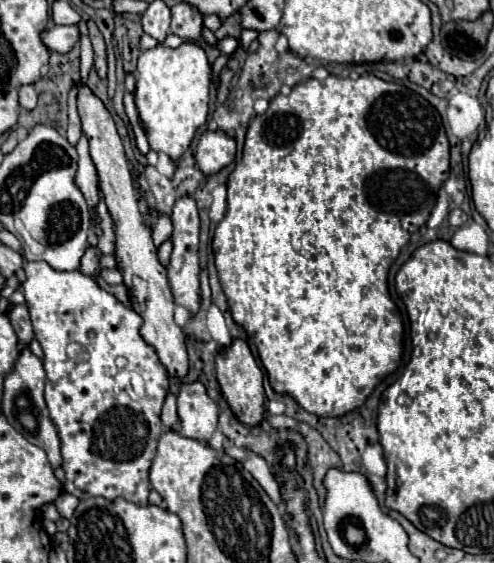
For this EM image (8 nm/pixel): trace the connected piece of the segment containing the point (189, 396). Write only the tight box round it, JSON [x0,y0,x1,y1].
[178,381,218,443]

